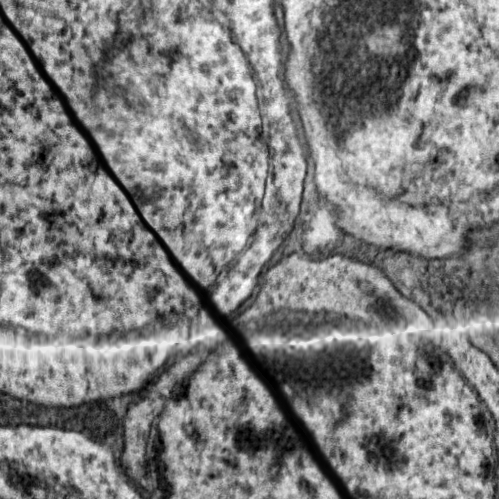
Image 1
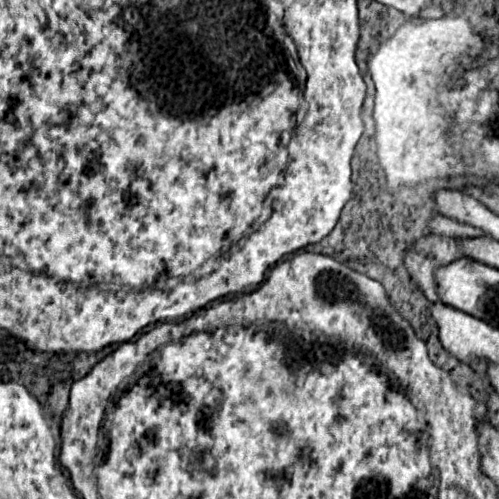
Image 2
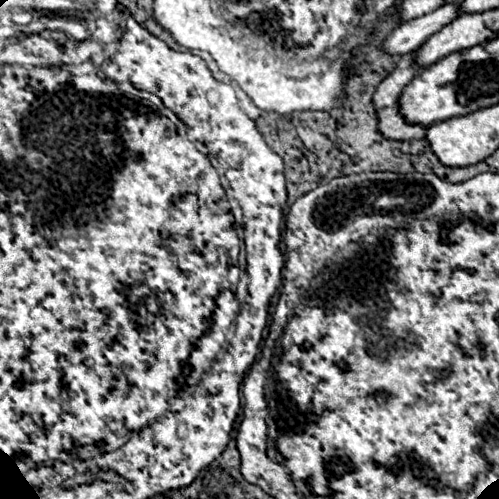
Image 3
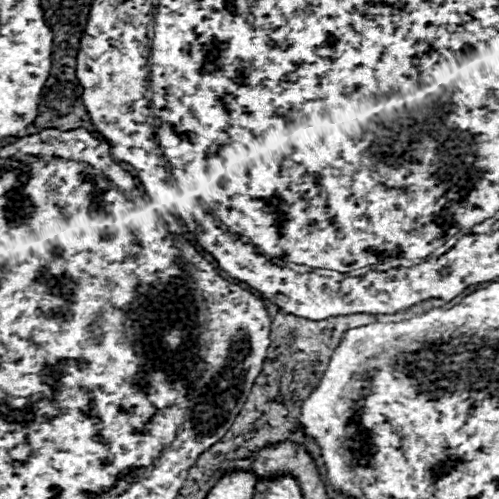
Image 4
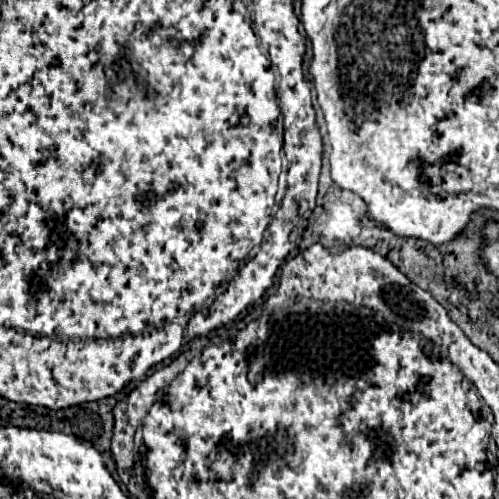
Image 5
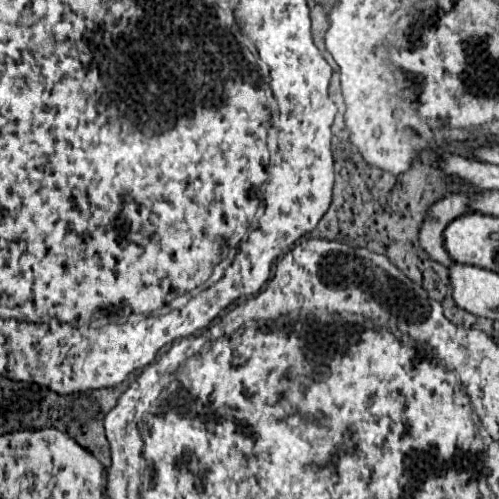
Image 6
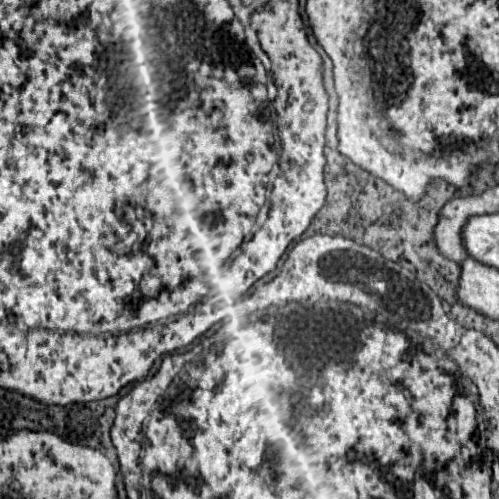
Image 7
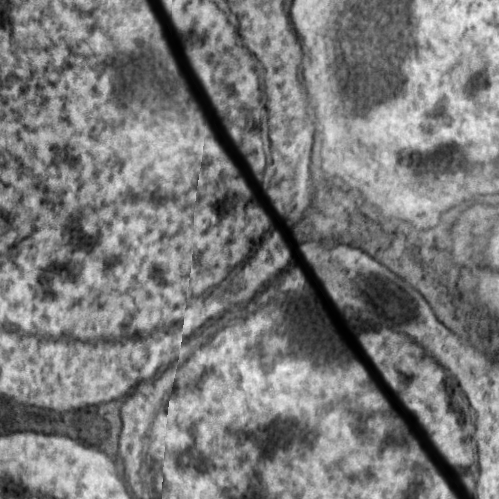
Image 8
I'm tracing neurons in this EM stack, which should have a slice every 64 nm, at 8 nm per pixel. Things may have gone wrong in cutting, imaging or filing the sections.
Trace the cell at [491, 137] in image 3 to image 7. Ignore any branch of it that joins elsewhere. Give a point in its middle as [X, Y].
[495, 294]

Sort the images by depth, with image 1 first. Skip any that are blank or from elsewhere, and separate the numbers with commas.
1, 5, 8, 4, 7, 3, 6, 2

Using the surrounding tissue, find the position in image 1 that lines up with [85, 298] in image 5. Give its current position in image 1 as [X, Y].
[86, 292]

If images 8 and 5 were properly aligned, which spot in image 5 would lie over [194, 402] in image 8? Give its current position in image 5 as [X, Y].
[186, 415]

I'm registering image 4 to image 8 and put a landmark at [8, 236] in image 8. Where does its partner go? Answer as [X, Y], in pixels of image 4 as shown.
[241, 0]

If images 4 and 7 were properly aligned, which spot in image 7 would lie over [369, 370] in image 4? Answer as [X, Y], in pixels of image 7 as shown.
[378, 140]

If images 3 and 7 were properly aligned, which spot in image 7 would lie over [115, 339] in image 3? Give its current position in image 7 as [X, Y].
[91, 242]

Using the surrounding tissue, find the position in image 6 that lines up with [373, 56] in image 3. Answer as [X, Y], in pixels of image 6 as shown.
[466, 173]

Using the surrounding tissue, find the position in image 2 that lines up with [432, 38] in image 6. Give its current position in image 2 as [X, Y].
[472, 81]

